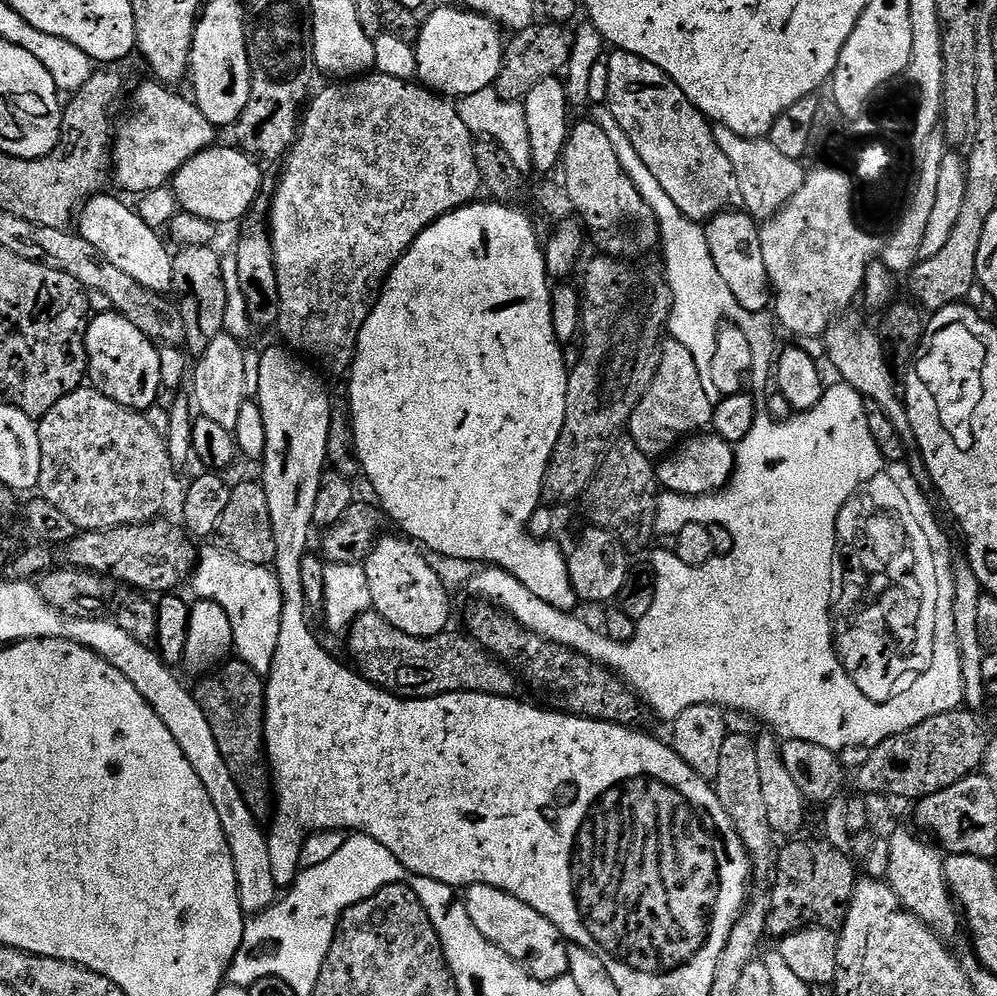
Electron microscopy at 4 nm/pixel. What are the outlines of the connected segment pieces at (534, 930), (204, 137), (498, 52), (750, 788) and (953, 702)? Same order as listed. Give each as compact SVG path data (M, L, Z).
M489 884L468 885L463 902L470 914L470 922L474 922L474 926L478 926L481 937L494 942L494 946L502 949L511 960L518 961L535 980L556 980L559 976L568 975L568 949L570 944L554 926L554 922L550 922L538 910L526 906L526 902L522 902L508 892L503 892L501 888L495 888Z
M148 78L136 88L137 108L117 123L110 164L117 180L128 192L139 194L168 184L181 165L204 148L217 143L217 125L211 124L196 105L195 99L179 96L176 90Z
M463 6L434 9L428 17L423 17L420 35L414 41L419 83L448 98L461 98L493 87L506 43L500 35L500 25L489 16L481 16Z
M733 731L722 742L722 758L718 758L718 774L714 787L726 814L732 819L737 834L742 838L744 848L753 861L771 857L774 833L770 826L770 818L766 818L766 801L762 799L762 778L758 778L758 754L756 741L750 735Z
M836 382L836 385L831 388L831 386L825 387L824 396L818 402L816 406L810 409L808 412L796 412L790 415L792 417L789 420L771 420L768 416L761 415L757 423L753 424L751 430L745 434L745 436L740 439L740 443L735 445L734 451L736 453L736 468L732 471L732 479L728 481L727 485L715 492L710 492L707 495L700 496L683 496L677 492L669 492L667 490L661 491L659 493L658 499L656 501L656 531L657 533L663 534L665 532L668 538L675 537L677 532L682 530L682 526L688 526L690 524L707 524L709 526L717 526L716 524L724 524L726 531L732 535L732 552L728 552L723 555L717 555L715 558L708 560L704 564L690 564L682 561L678 558L676 552L673 549L660 548L653 552L652 557L649 557L648 562L652 565L652 569L655 572L655 596L654 603L650 608L649 613L644 614L643 617L637 621L636 630L633 638L630 641L616 641L612 640L605 632L601 629L596 630L594 627L590 626L584 619L580 618L577 613L566 612L550 605L548 602L542 600L538 595L533 594L526 586L522 585L522 582L518 582L518 578L514 578L509 571L502 570L496 567L496 565L487 565L471 580L470 588L471 590L480 595L480 598L485 598L488 600L497 600L497 603L504 608L505 611L511 613L513 617L524 628L530 629L530 631L539 634L545 640L550 640L556 644L564 645L567 648L574 649L578 653L582 653L583 656L590 658L597 664L601 664L606 668L611 669L616 672L616 674L622 677L632 688L638 696L662 718L666 719L666 722L671 722L676 719L678 714L682 714L682 711L689 709L691 705L698 704L714 704L725 710L731 710L731 708L741 708L744 712L749 712L752 716L761 716L765 720L765 725L771 728L771 731L775 732L777 737L783 738L784 740L805 740L806 742L814 742L818 746L826 746L832 752L837 754L843 753L843 748L864 748L863 750L871 750L876 747L877 744L881 744L886 738L890 738L894 734L902 734L906 730L910 730L914 726L918 726L918 722L926 722L926 718L930 718L934 714L942 714L943 712L954 712L957 711L964 704L964 679L962 678L962 664L960 662L960 651L956 645L956 631L952 627L953 618L951 616L952 607L954 606L954 574L952 569L954 567L954 555L948 549L948 536L946 533L940 529L940 524L936 521L936 516L932 513L932 508L928 505L928 500L926 497L925 489L920 487L920 483L912 477L912 471L909 470L907 463L904 462L889 462L885 460L884 455L878 450L878 446L874 446L874 438L870 434L870 426L868 425L868 410L866 407L866 401L863 396L861 396L858 390L854 390L850 385L843 382Z

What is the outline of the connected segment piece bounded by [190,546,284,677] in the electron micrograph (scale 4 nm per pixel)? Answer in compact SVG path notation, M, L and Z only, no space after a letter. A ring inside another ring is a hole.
M223 546L200 548L190 585L201 600L213 600L226 610L234 630L232 646L235 655L259 676L267 677L272 670L272 659L278 650L280 619L284 609L284 595L280 578L271 567L239 560Z

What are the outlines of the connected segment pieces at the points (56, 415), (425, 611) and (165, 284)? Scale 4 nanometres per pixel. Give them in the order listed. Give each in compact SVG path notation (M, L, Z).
M81 386L75 388L70 394L66 394L45 416L38 421L40 446L41 446L41 478L38 492L47 502L53 506L58 506L67 518L70 518L78 530L86 532L96 532L100 528L117 528L123 524L142 524L161 515L160 507L164 504L164 491L168 488L168 468L173 467L173 462L168 456L168 442L165 437L150 426L147 415L137 412L135 408L127 408L118 402L114 402L108 395L95 386Z
M381 535L368 559L363 561L366 578L369 579L371 607L386 618L392 628L411 636L436 636L449 627L452 604L448 601L448 592L427 560L429 557L411 539L395 535Z
M97 194L88 197L78 212L78 234L106 258L106 262L118 266L130 278L142 282L150 290L164 294L172 287L172 258L166 245L160 241L161 233L155 228L146 226L142 218L136 213L131 203L123 204L116 196Z

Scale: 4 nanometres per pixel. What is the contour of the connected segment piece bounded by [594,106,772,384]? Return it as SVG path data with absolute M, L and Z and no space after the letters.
M607 106L597 107L595 111L594 119L596 125L600 127L602 134L606 134L606 138L610 138L610 146L614 146L614 154L618 158L618 166L622 166L622 170L628 175L630 182L634 182L634 186L638 186L638 194L642 194L644 201L652 207L654 218L660 227L659 247L662 249L662 252L664 248L664 268L668 271L666 283L668 291L672 293L672 310L666 325L671 339L682 342L682 346L686 346L686 350L690 350L690 354L696 361L707 361L710 356L710 338L715 337L718 325L727 318L729 321L739 324L748 333L750 346L752 347L754 380L756 376L758 383L766 383L767 380L770 380L770 370L768 374L768 351L771 350L772 344L768 341L766 333L759 332L756 329L763 326L765 317L752 311L745 311L745 308L734 298L734 294L730 294L726 282L722 282L722 274L718 274L718 266L714 266L714 258L710 258L710 246L704 241L704 228L697 221L686 218L686 214L682 214L682 210L678 210L678 206L670 198L670 194L666 194L666 189L662 186L662 182L658 182L658 177L651 172L650 166L646 166L642 154L638 154L638 146L634 146L634 142L630 138L630 134L625 130L624 124L618 122L618 118L614 118L614 114Z

